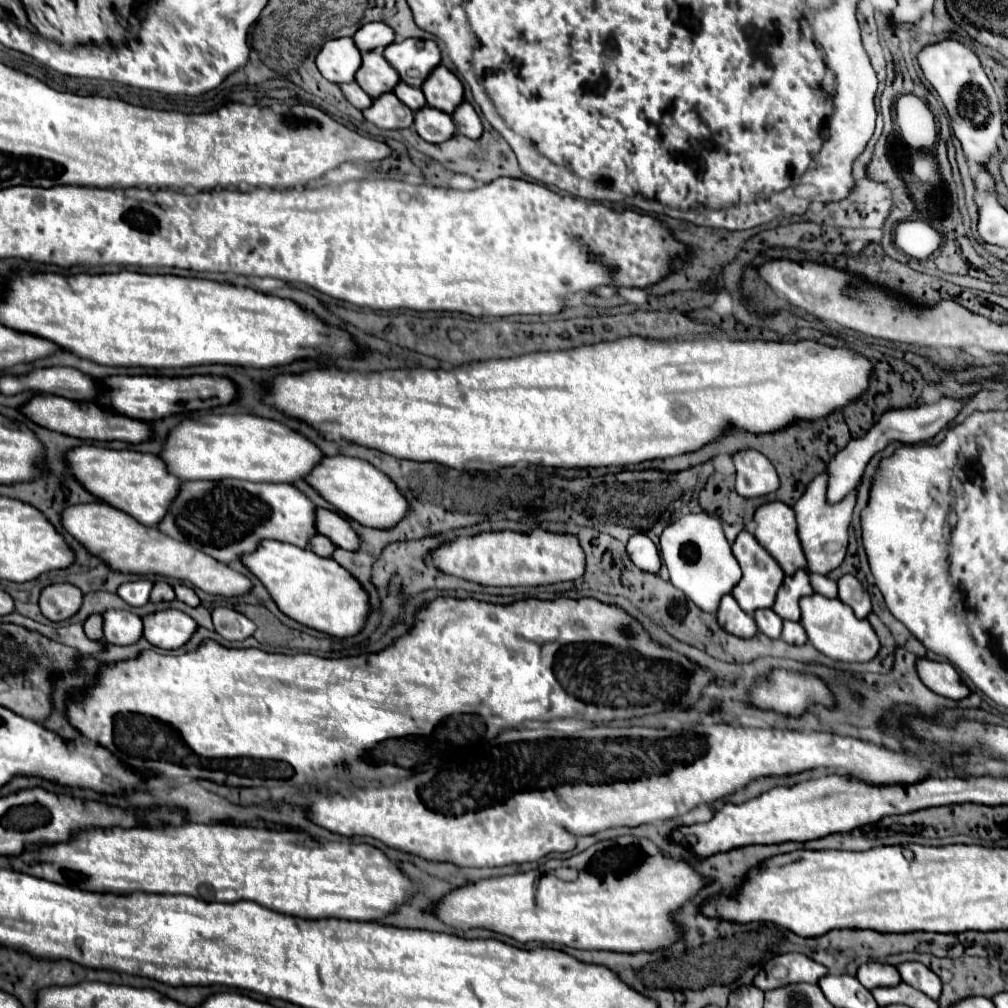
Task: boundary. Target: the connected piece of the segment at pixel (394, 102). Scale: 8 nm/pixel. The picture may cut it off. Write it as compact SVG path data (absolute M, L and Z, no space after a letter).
M395 93L373 99L371 107L363 111L363 117L381 129L403 129L413 125L413 111L401 103Z

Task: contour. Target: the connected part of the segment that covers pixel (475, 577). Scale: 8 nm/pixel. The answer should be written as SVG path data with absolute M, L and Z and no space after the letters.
M513 531L481 533L475 537L459 537L449 545L433 551L433 563L455 577L463 577L481 585L515 587L515 585L549 585L573 581L583 575L585 555L573 535L555 535L547 531L531 531L527 535Z

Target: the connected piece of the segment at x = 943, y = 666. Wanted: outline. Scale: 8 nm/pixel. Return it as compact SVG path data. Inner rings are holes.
M919 659L917 671L919 671L919 679L923 679L923 683L927 683L927 687L931 687L931 691L935 691L937 695L943 695L955 701L969 695L967 685L961 681L959 673L951 663Z

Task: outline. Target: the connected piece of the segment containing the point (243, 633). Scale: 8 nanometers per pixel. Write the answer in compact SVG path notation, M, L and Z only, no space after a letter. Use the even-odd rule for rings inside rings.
M215 607L213 609L213 625L215 631L229 641L243 641L253 635L255 623L247 619L243 613L231 609L231 607Z

